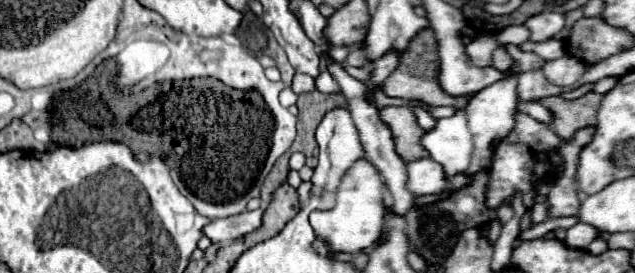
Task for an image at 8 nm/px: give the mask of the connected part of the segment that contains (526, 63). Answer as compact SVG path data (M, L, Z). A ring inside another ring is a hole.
M507 45L505 48L508 53L511 53L512 58L518 61L522 72L539 69L545 63L537 54L523 52L518 46Z

